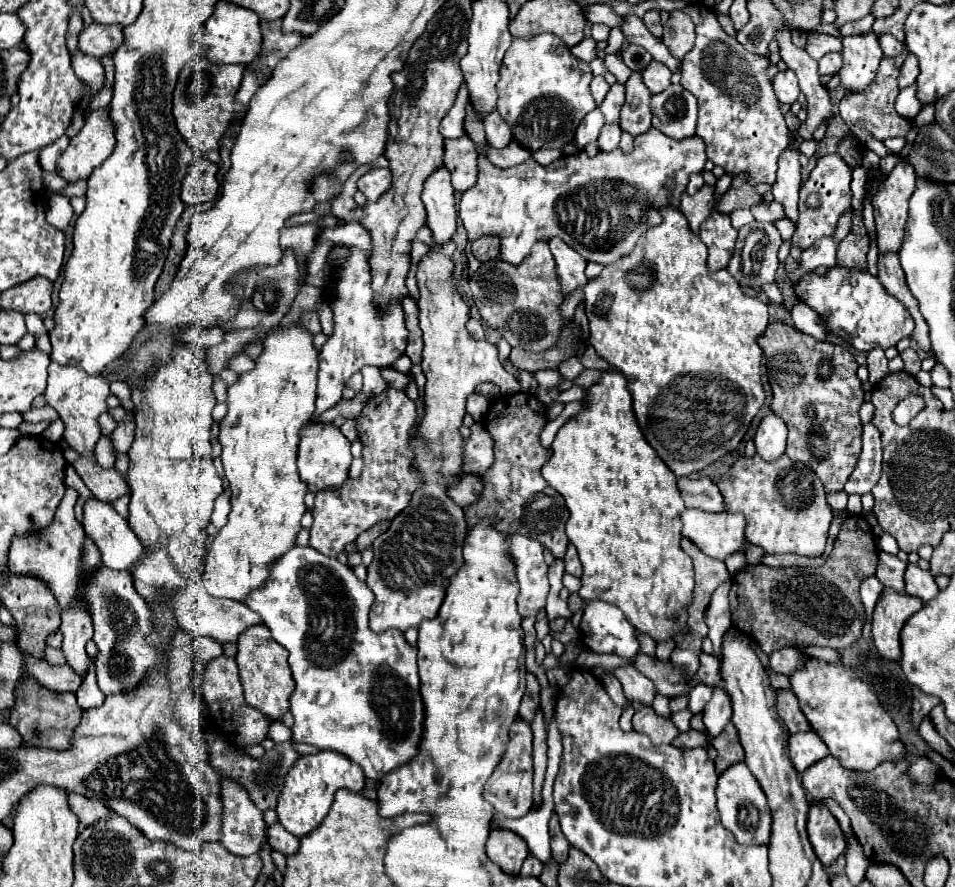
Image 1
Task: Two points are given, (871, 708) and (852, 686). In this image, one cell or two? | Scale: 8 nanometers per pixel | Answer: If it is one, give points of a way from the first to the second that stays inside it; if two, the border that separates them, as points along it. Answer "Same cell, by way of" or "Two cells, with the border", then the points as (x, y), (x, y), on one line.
Same cell, by way of (856, 712)

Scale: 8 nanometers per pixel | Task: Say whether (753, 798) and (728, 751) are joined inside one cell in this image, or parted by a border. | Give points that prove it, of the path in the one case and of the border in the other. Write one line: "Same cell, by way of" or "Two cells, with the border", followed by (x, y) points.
Two cells, with the border (718, 775), (721, 775), (727, 768), (729, 768), (729, 766), (737, 764), (737, 762), (744, 761)

